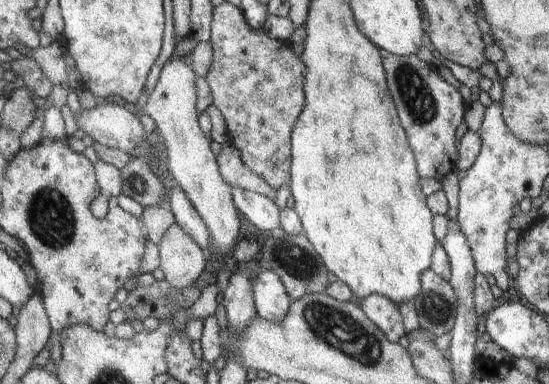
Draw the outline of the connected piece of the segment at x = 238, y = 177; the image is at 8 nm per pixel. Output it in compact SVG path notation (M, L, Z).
M230 142L222 144L222 152L217 156L217 162L221 176L231 187L256 192L275 201L277 190L270 187L260 175L254 173L242 161L240 152Z

